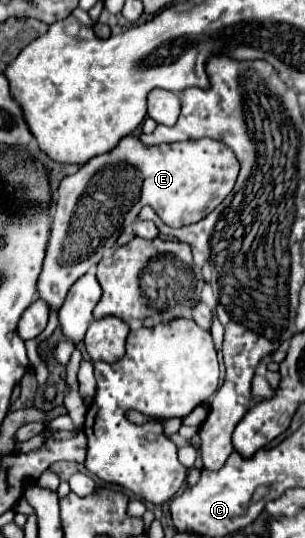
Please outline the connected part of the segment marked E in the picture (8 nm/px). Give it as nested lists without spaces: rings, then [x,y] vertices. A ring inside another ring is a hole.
[[[128,135],[112,151],[92,157],[74,175],[64,177],[58,187],[58,207],[52,221],[52,233],[46,247],[44,267],[38,277],[40,297],[50,305],[50,309],[58,309],[64,303],[68,289],[78,281],[78,277],[82,277],[90,267],[94,267],[102,259],[104,247],[112,245],[112,239],[124,227],[126,217],[130,217],[132,223],[144,205],[152,205],[158,217],[170,227],[184,227],[202,221],[232,191],[234,181],[238,177],[238,169],[240,165],[232,149],[212,139],[144,147],[136,137]]]

